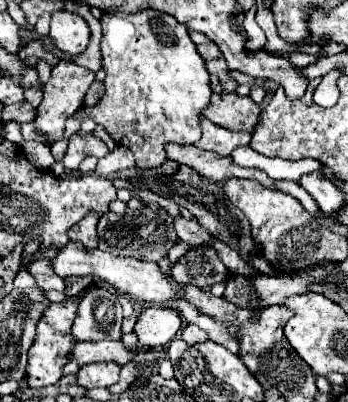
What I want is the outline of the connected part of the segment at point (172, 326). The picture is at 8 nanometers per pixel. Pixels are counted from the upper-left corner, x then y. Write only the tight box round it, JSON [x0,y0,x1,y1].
[134,306,180,346]

